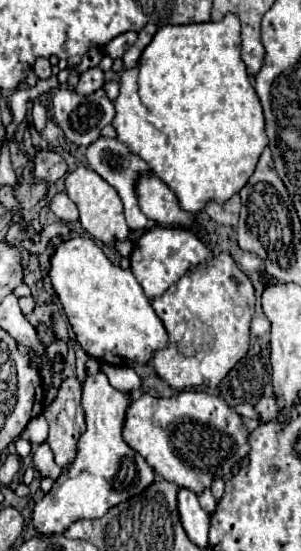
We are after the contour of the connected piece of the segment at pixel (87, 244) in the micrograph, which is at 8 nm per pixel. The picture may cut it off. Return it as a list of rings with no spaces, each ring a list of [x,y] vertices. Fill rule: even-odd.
[[[76,235],[62,241],[52,257],[48,277],[64,313],[72,325],[74,339],[100,363],[132,365],[148,363],[154,351],[168,345],[168,335],[154,313],[150,299],[130,269],[114,265],[90,237]]]

